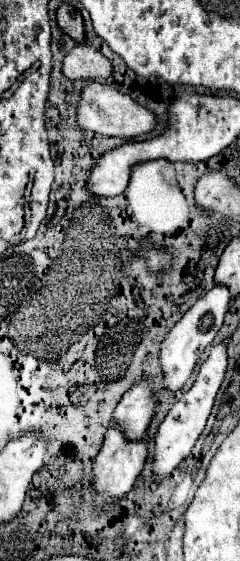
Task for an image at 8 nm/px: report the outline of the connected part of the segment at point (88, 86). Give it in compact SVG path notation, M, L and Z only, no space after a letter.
M85 82L81 102L77 104L77 122L85 130L131 140L135 136L151 132L157 126L157 116L149 108L145 108L137 100L133 100L129 94L123 94L121 90L117 90L113 86L99 84L99 82Z

